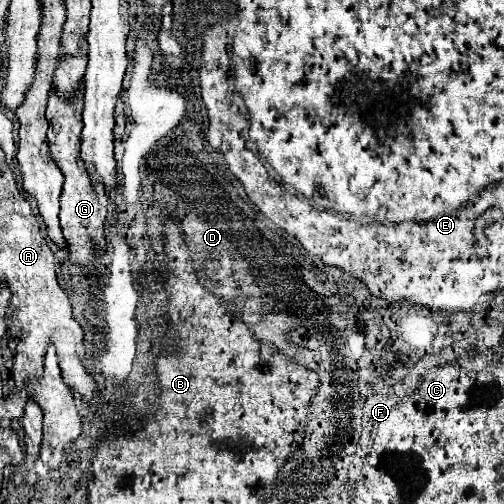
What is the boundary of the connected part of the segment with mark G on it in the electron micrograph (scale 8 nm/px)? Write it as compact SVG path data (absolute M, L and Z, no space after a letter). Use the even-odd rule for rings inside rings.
M52 88L48 96L48 108L46 108L46 118L50 122L48 128L48 142L52 156L56 164L60 166L64 174L64 188L60 196L60 224L62 224L62 234L68 240L68 250L70 250L70 260L82 266L88 266L94 258L96 252L102 250L104 242L104 220L108 212L108 196L104 190L104 184L92 182L88 168L80 156L80 132L82 132L82 92L76 90L68 100L58 96L58 90Z

